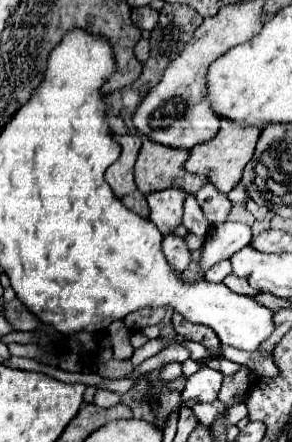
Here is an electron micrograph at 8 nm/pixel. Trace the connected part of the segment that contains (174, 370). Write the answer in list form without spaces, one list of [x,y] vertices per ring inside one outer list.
[[[169,363],[169,365],[165,365],[161,371],[159,371],[159,377],[165,381],[165,383],[171,383],[171,381],[175,381],[177,377],[181,377],[183,373],[181,373],[181,365],[179,363]]]

